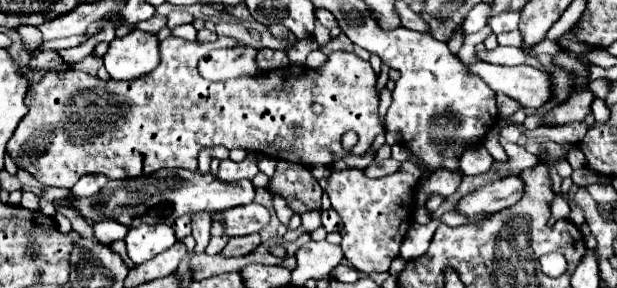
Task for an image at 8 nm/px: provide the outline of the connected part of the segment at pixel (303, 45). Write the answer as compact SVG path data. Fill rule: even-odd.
M312 36L298 40L298 42L288 50L290 64L304 64L308 52L312 52L312 50L316 50L316 48L318 48L318 42L316 42Z

